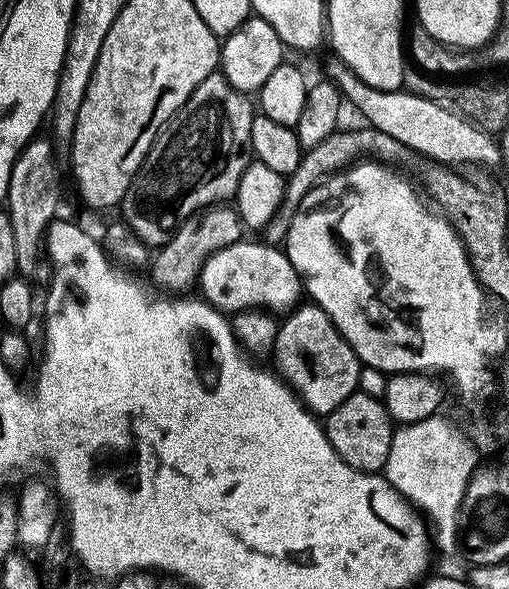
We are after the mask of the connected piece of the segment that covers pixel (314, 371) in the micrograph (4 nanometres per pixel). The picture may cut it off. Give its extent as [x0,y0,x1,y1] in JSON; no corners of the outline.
[270,303,360,417]

